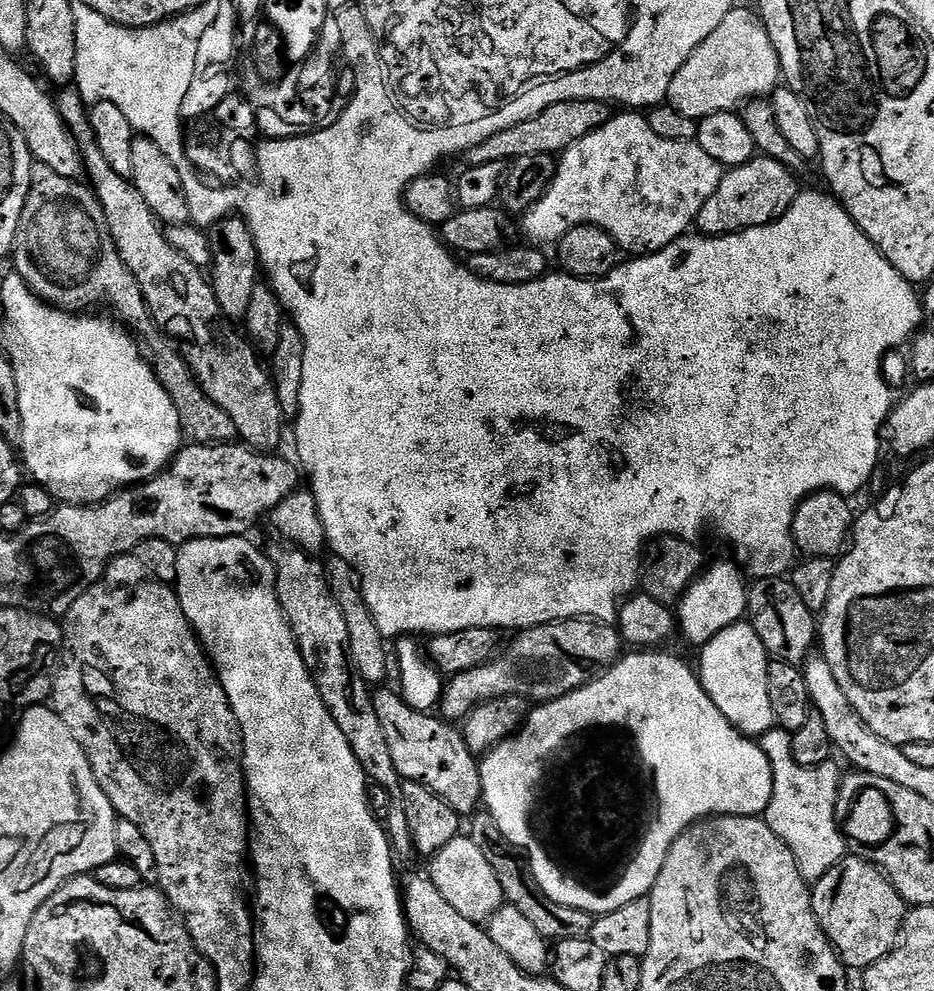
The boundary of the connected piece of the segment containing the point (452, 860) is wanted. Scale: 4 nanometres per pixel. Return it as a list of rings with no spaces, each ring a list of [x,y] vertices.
[[[461,834],[451,840],[431,861],[433,864],[432,868],[430,867],[430,875],[438,890],[442,890],[442,894],[450,902],[450,906],[454,906],[464,918],[483,925],[505,907],[506,899],[500,875],[492,864],[492,857],[475,839],[473,840],[467,834]]]

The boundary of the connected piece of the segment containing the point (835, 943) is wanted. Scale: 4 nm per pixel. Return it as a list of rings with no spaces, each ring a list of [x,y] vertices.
[[[852,854],[834,865],[812,888],[812,909],[840,959],[849,969],[863,970],[886,958],[900,943],[906,919],[903,897],[869,860]]]

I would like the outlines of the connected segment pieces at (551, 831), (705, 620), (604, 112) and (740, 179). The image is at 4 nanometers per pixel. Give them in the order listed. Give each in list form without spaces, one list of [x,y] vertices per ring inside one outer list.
[[[632,650],[621,655],[620,659],[607,672],[589,679],[578,690],[566,694],[557,700],[545,700],[537,703],[529,711],[524,727],[519,732],[503,740],[489,752],[483,753],[480,760],[480,777],[484,787],[483,803],[487,815],[498,822],[498,830],[517,849],[529,848],[527,859],[530,871],[538,886],[554,902],[562,902],[562,906],[574,906],[574,910],[582,910],[593,914],[613,912],[635,900],[643,900],[651,893],[658,874],[662,874],[662,866],[666,862],[673,840],[687,832],[693,824],[714,816],[754,816],[764,814],[770,806],[775,788],[775,776],[772,763],[766,758],[764,749],[755,739],[746,738],[728,721],[714,706],[714,702],[700,685],[700,677],[684,660],[664,652],[668,650]]]
[[[716,564],[705,567],[703,573],[689,586],[678,604],[678,628],[685,632],[696,646],[703,646],[722,630],[741,623],[748,610],[749,585],[744,584],[745,573],[732,564]]]
[[[571,100],[546,106],[546,110],[523,120],[516,126],[506,127],[498,134],[491,135],[486,141],[469,149],[466,154],[469,165],[485,165],[486,162],[500,163],[528,155],[559,154],[573,144],[598,130],[614,114],[613,109],[602,100]]]
[[[761,155],[747,160],[742,166],[725,171],[722,182],[706,206],[698,214],[695,227],[706,236],[725,236],[728,232],[741,232],[754,226],[766,226],[774,222],[800,195],[801,185],[796,185],[797,173],[792,172],[782,162]]]

